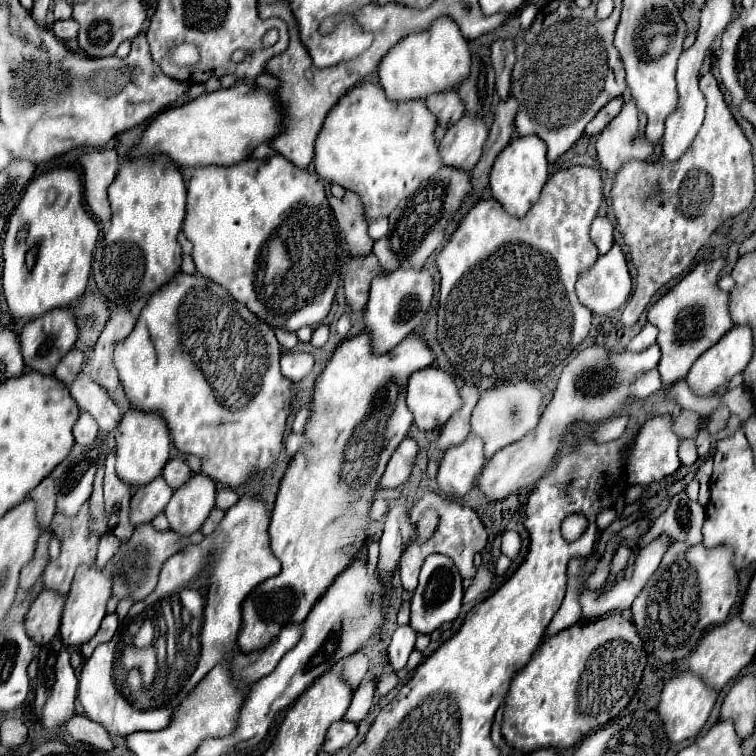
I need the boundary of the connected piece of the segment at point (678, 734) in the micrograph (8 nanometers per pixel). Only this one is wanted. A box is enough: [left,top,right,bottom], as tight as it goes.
[658,672,718,744]

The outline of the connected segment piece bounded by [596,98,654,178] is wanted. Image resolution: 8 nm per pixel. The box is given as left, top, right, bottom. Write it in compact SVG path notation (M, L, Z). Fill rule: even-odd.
M626 98L620 114L602 130L596 142L600 168L614 178L630 160L648 162L654 154L654 144L640 134L638 110L632 98Z

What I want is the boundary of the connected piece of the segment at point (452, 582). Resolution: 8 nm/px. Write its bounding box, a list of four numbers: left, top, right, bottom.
[410,554,462,634]

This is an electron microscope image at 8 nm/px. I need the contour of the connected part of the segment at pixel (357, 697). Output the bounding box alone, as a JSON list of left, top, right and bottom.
[344,680,376,724]

